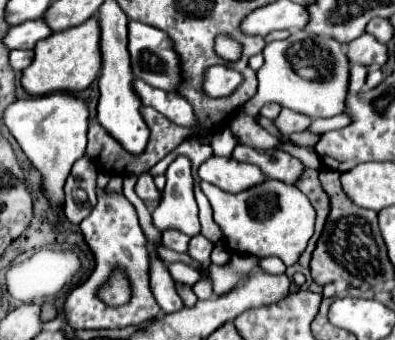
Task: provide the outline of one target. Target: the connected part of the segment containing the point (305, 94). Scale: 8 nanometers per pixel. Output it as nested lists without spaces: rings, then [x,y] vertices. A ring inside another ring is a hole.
[[[299,31],[299,33],[291,35],[291,37],[287,37],[285,41],[271,41],[269,45],[265,45],[265,49],[263,49],[265,63],[257,71],[259,91],[257,91],[257,95],[247,105],[243,105],[243,111],[247,115],[257,115],[259,109],[263,105],[267,105],[267,103],[277,103],[281,107],[287,107],[287,109],[299,111],[303,115],[309,115],[311,119],[317,119],[317,117],[333,117],[333,115],[343,113],[343,105],[345,105],[345,99],[347,99],[347,77],[349,77],[349,61],[345,57],[345,47],[343,45],[339,45],[333,39],[323,39],[321,37],[321,49],[327,49],[333,69],[331,69],[331,73],[327,77],[321,77],[321,79],[315,79],[315,81],[309,81],[309,79],[299,77],[293,71],[291,63],[287,61],[287,49],[293,43],[299,43],[299,41],[309,39],[309,37],[313,37],[313,35],[309,35],[305,31]]]

